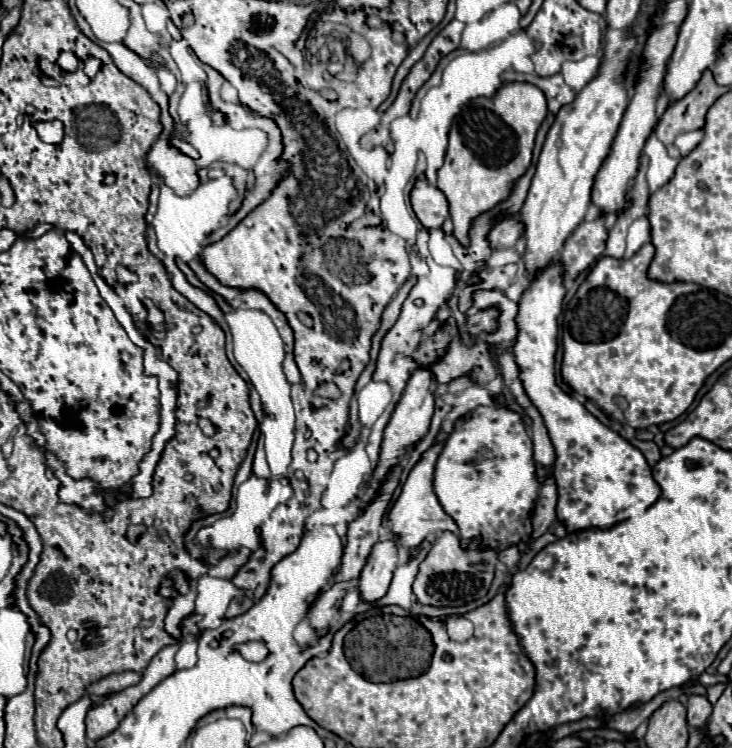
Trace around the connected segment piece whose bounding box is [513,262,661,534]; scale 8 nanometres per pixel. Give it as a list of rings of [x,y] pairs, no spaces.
[[[555,262],[529,284],[529,288],[523,292],[523,298],[519,300],[519,334],[513,346],[513,354],[521,370],[519,378],[525,386],[525,392],[541,412],[555,448],[553,476],[559,490],[557,522],[563,524],[569,534],[587,528],[609,530],[623,520],[641,516],[649,506],[657,502],[661,488],[653,480],[653,467],[647,464],[645,456],[637,448],[601,424],[593,414],[585,410],[581,402],[565,394],[555,384],[557,316],[561,314],[563,294],[563,276]]]

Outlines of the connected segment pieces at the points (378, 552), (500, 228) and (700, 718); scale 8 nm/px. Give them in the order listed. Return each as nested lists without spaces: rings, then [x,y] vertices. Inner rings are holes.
[[[391,538],[387,542],[377,542],[359,578],[359,592],[363,602],[377,602],[389,590],[393,570],[399,564],[399,548]]]
[[[509,218],[509,220],[495,224],[495,228],[489,234],[491,248],[499,250],[505,246],[515,246],[515,242],[521,238],[521,232],[523,232],[523,226],[517,218]]]
[[[689,696],[687,700],[687,724],[693,728],[705,726],[705,722],[711,716],[713,706],[705,696]]]

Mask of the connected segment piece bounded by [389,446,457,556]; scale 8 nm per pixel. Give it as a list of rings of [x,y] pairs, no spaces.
[[[431,446],[423,458],[419,460],[419,464],[411,470],[407,482],[403,484],[403,490],[401,490],[401,496],[397,498],[397,502],[393,504],[391,512],[389,512],[389,522],[391,522],[391,532],[395,536],[395,540],[399,542],[399,546],[405,550],[407,556],[415,556],[415,552],[419,552],[423,540],[427,538],[427,534],[431,532],[457,532],[457,526],[455,522],[445,514],[445,510],[441,508],[435,492],[433,492],[433,466],[435,466],[435,460],[437,460],[437,454],[439,454],[441,446]]]

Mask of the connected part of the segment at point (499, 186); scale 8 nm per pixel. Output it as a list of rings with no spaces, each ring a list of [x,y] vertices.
[[[505,84],[493,98],[471,100],[455,118],[449,132],[445,164],[437,172],[437,188],[445,194],[455,226],[455,238],[469,246],[471,222],[505,202],[515,182],[527,172],[539,124],[547,116],[547,100],[533,84]]]

